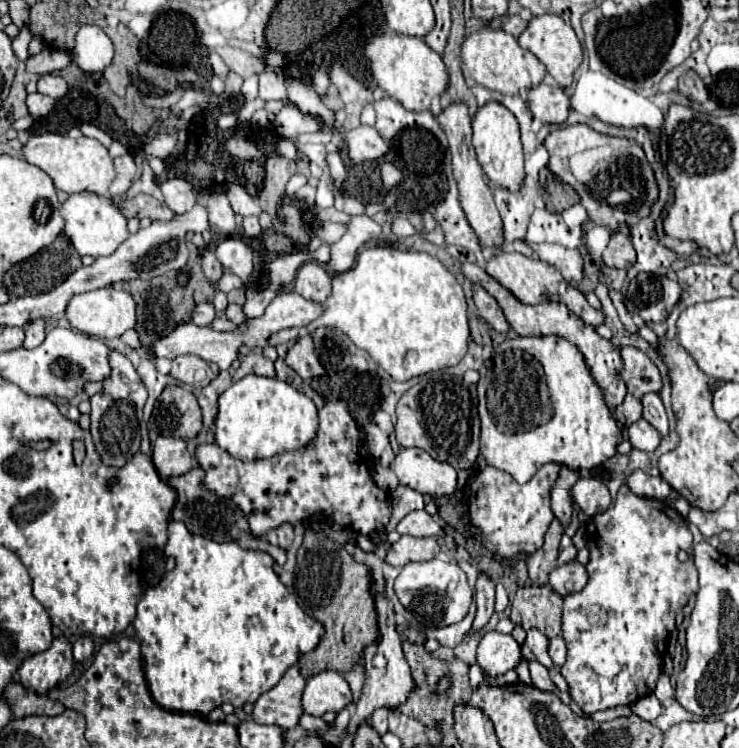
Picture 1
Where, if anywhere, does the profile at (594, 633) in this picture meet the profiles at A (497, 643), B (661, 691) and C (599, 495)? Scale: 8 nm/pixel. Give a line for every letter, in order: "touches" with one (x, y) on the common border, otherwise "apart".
A: apart
B: touches (657, 682)
C: touches (602, 511)

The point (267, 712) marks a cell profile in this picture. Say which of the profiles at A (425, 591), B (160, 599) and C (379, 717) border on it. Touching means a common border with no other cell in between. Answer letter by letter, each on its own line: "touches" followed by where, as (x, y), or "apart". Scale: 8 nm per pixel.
A: apart
B: touches (274, 685)
C: apart

